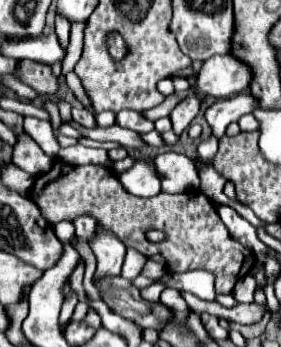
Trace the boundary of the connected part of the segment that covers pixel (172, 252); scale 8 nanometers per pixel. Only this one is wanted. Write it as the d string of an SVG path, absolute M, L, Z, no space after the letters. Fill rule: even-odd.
M54 160L52 168L36 176L32 188L28 190L30 200L34 200L50 224L62 220L74 222L76 218L88 214L104 230L114 232L124 246L130 246L144 254L146 258L162 254L166 258L168 272L186 272L194 268L208 270L216 276L216 294L230 294L234 284L240 278L240 268L250 250L242 248L234 240L214 206L202 192L184 192L184 194L166 194L160 192L152 198L138 198L124 190L120 180L106 166L72 166L62 160ZM160 230L164 232L162 242L150 242L146 232Z

